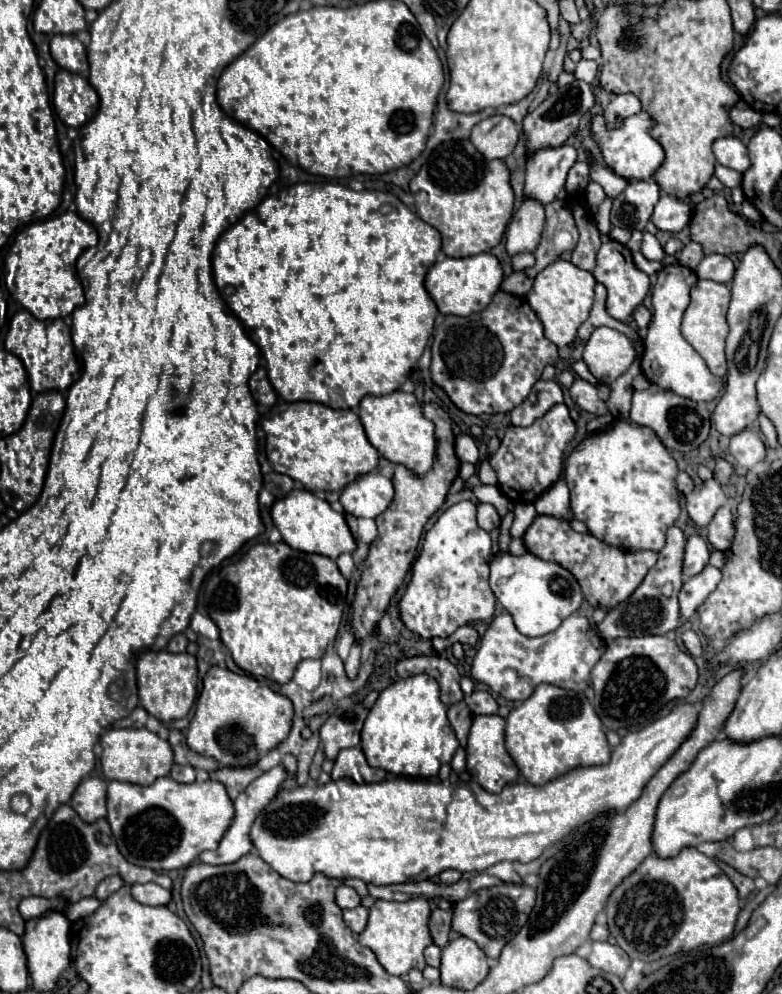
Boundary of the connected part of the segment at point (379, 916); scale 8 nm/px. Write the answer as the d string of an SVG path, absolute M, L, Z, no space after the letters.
M414 898L408 902L388 902L388 900L376 900L370 908L368 926L362 934L358 934L358 942L366 948L370 948L378 962L394 976L408 974L412 968L424 970L424 948L432 944L432 934L428 928L430 920L430 904L426 898Z

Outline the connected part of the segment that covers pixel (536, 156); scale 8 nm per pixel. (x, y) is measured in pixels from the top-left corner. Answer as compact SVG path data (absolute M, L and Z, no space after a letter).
M538 148L526 154L526 186L524 186L524 196L536 198L542 204L552 202L558 192L564 188L566 174L576 162L576 150L558 150L558 148Z

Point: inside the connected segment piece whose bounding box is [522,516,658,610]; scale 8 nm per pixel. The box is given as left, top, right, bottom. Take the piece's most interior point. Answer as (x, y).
(607, 576)

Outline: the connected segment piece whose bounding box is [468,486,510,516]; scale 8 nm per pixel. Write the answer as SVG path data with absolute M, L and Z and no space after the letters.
M468 486L474 496L480 500L480 502L488 502L488 504L494 504L496 508L500 508L500 516L504 516L508 510L510 510L510 504L508 504L508 498L496 488L496 486Z

